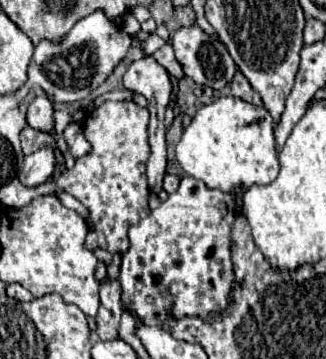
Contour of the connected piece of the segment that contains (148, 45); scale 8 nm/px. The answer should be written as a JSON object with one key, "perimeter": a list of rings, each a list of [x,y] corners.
{"perimeter":[[[157,34],[149,36],[146,40],[140,41],[135,39],[131,42],[132,46],[139,46],[142,50],[145,50],[145,54],[153,54],[153,52],[155,52],[155,50],[159,50],[163,44],[165,44],[165,40],[159,38]]]}

